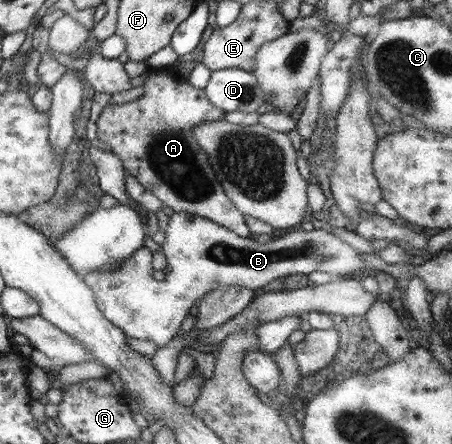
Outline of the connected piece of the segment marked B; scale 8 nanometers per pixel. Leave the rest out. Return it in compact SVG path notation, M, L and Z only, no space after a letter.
M173 211L170 217L163 221L163 231L164 255L168 269L164 280L157 281L152 277L151 253L144 246L136 249L114 272L90 272L82 275L84 283L92 289L96 307L106 320L114 324L127 338L150 341L158 348L164 347L166 342L176 335L182 319L189 314L190 307L193 307L200 297L204 297L206 291L218 289L222 285L236 285L254 290L277 277L286 277L294 273L308 275L312 271L324 271L333 278L343 278L348 277L356 269L364 269L364 262L358 258L356 249L331 231L326 231L326 228L304 231L298 226L289 229L275 240L245 238L202 216Z

